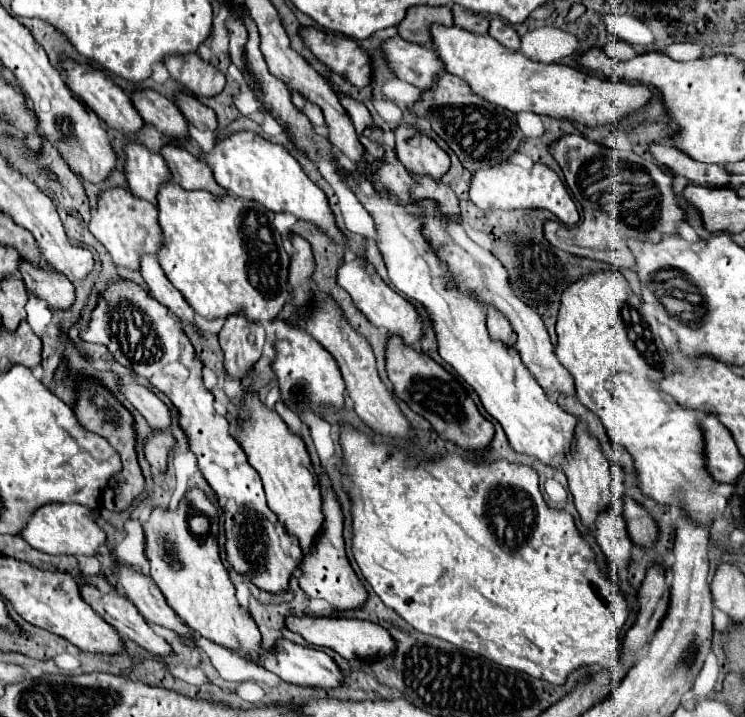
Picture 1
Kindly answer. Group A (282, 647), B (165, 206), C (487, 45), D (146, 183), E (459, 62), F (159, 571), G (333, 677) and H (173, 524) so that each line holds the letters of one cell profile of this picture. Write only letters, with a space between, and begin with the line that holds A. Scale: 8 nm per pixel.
A G
B
C E
D
F H

